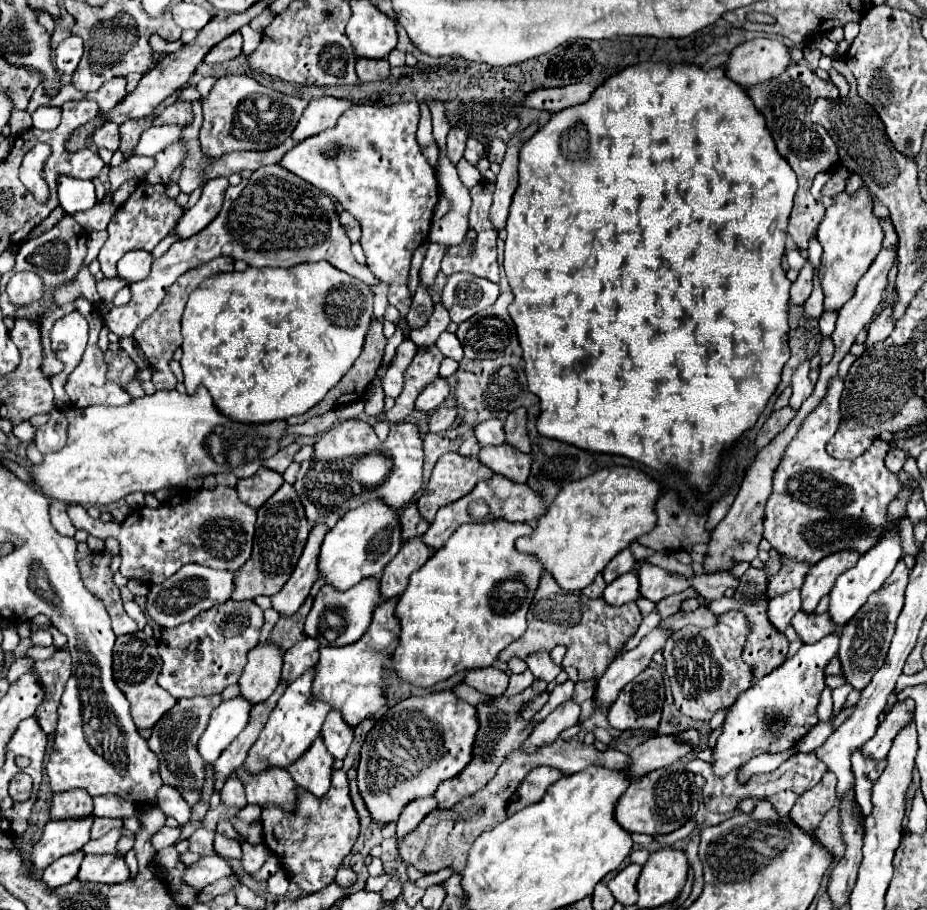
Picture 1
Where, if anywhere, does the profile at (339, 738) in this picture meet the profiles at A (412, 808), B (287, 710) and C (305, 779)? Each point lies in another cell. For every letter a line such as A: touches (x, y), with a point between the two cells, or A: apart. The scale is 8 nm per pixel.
A: apart
B: touches (324, 721)
C: touches (326, 746)

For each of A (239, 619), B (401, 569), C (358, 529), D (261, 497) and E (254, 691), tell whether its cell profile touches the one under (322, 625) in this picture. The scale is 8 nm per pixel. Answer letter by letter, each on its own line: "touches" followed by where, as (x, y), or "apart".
A: apart
B: touches (379, 589)
C: touches (351, 586)
D: apart
E: apart

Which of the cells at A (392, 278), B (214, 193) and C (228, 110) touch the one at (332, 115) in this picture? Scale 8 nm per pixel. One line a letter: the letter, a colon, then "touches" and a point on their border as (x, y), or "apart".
A: touches (328, 128)
B: apart
C: touches (300, 118)

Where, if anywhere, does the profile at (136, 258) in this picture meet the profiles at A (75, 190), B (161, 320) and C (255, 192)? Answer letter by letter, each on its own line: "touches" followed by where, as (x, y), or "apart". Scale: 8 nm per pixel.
A: apart
B: apart
C: touches (145, 277)

